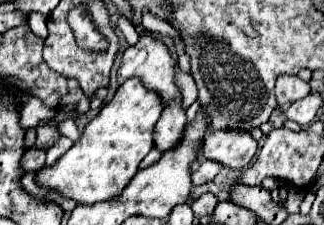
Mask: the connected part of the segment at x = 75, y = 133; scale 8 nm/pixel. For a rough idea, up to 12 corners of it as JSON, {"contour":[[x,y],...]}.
{"contour":[[73,120],[59,124],[63,136],[77,142],[81,132],[77,130]]}

